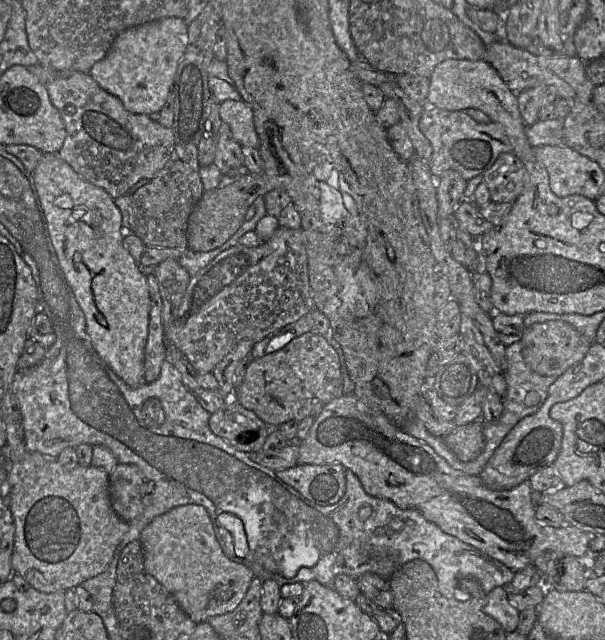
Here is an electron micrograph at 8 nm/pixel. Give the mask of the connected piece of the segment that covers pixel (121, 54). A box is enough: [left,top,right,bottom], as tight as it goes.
[88,17,187,115]

